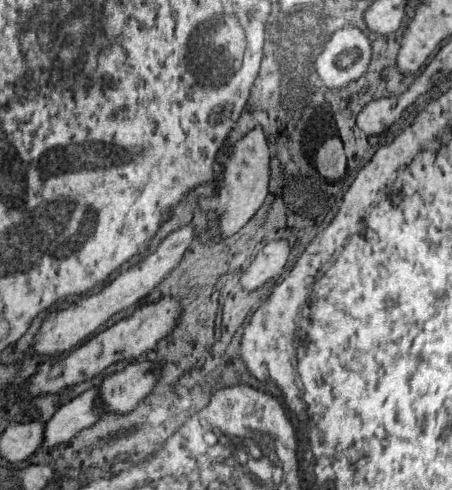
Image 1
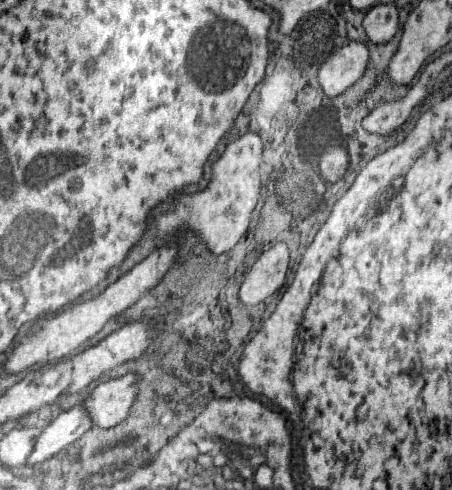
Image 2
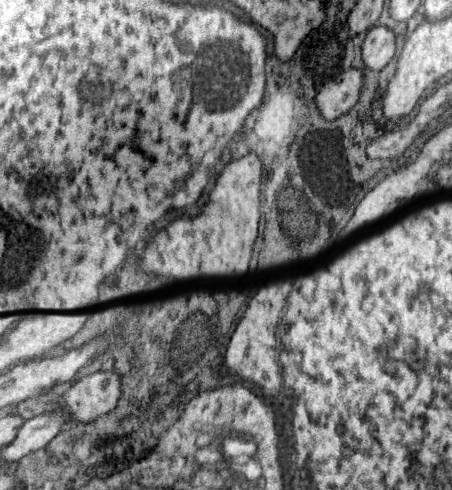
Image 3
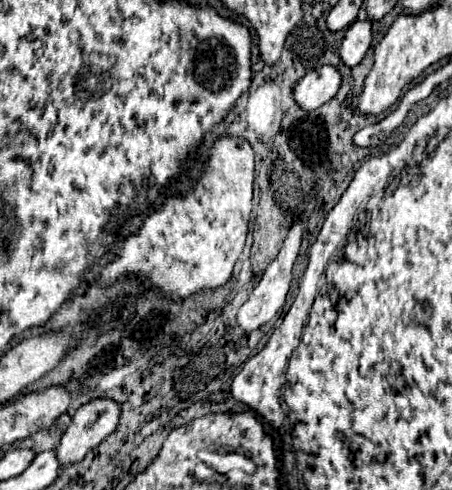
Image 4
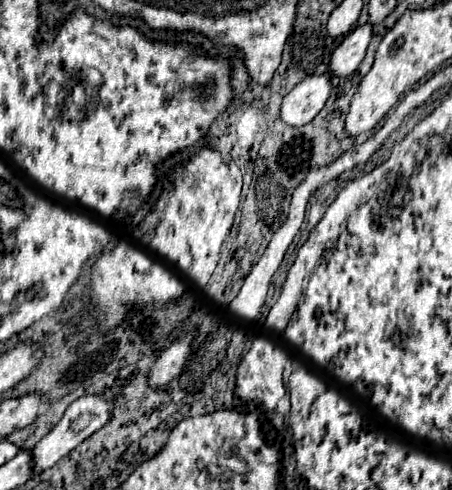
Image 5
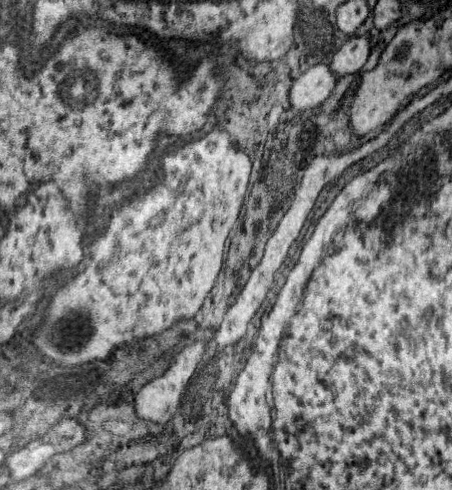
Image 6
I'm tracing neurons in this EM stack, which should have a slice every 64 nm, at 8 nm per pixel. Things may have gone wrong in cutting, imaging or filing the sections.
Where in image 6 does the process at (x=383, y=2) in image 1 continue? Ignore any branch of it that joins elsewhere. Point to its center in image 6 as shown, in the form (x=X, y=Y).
(x=350, y=59)

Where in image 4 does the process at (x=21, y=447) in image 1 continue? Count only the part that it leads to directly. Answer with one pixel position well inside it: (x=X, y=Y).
(x=15, y=463)

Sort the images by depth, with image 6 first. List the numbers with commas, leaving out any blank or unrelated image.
6, 5, 4, 3, 2, 1

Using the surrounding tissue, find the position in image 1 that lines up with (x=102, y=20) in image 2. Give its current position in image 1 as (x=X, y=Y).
(x=102, y=22)

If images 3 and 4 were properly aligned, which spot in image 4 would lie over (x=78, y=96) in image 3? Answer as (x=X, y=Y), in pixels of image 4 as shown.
(x=80, y=83)

